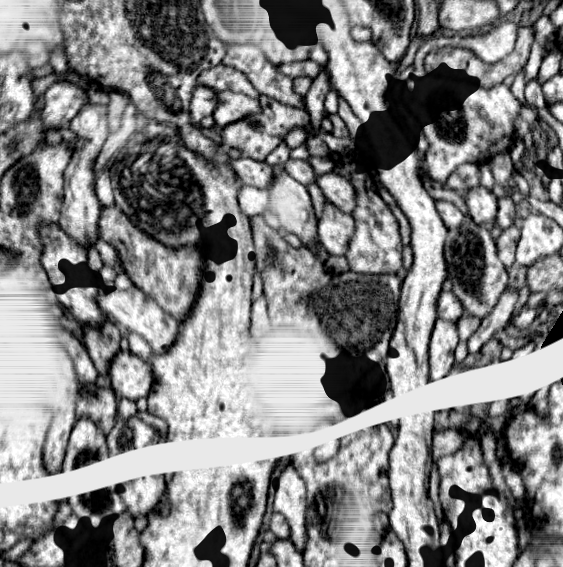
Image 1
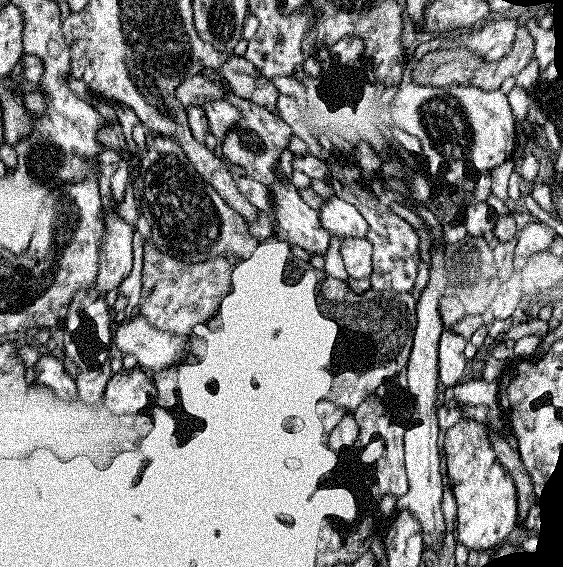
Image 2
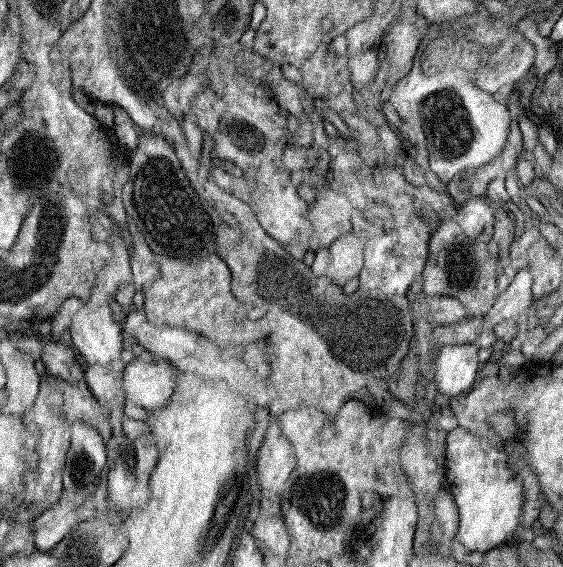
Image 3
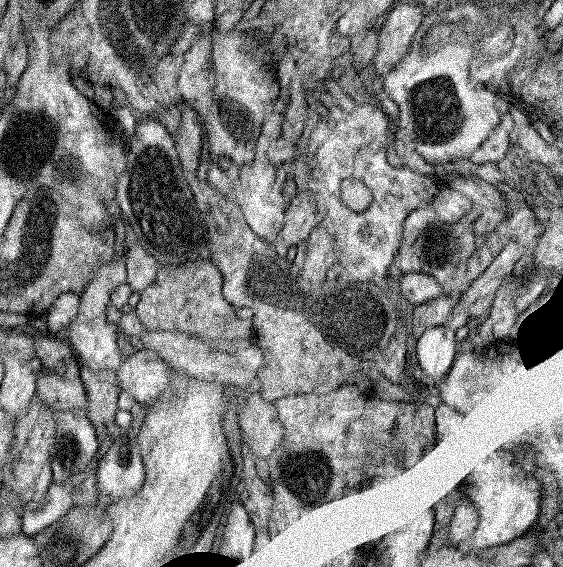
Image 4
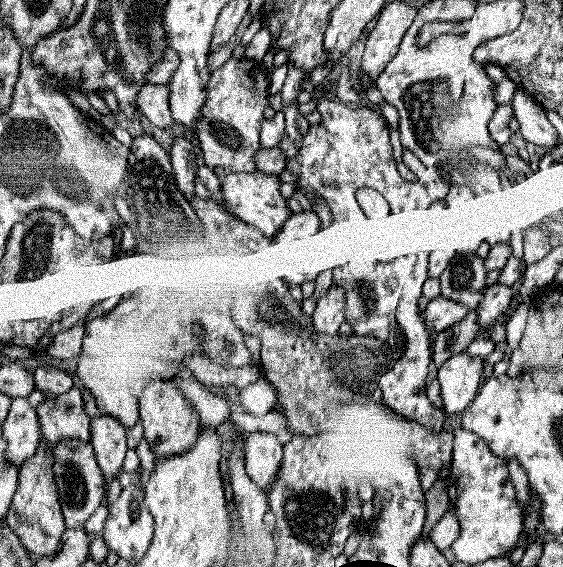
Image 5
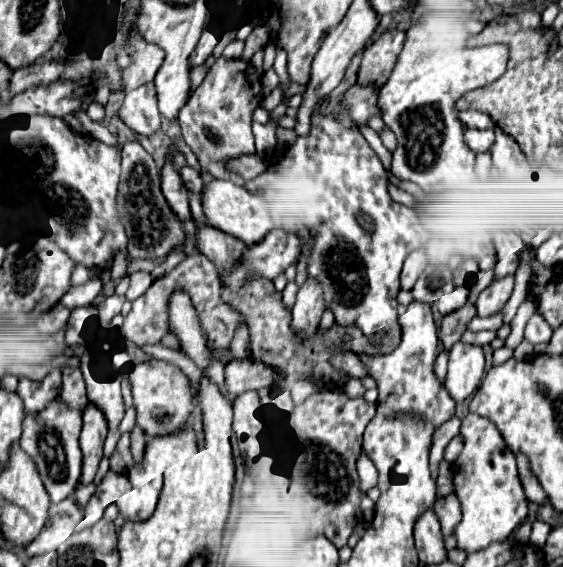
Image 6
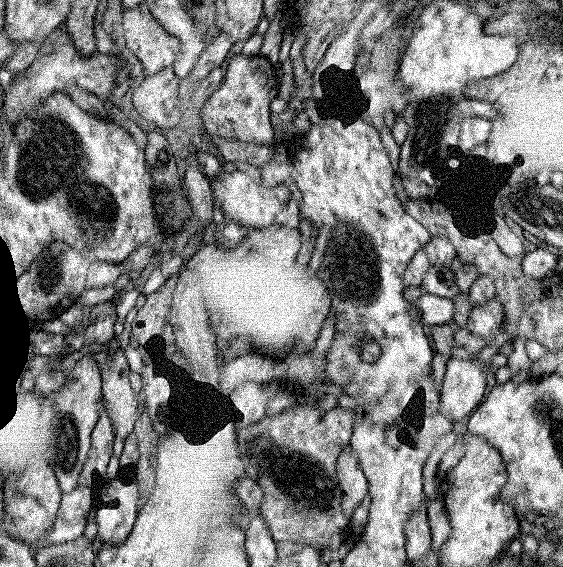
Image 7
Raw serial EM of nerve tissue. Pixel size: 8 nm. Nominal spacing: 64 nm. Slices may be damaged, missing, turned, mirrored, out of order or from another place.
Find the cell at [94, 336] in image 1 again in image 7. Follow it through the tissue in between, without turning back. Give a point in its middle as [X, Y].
[101, 449]

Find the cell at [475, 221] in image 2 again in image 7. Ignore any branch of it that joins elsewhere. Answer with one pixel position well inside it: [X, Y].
[441, 252]

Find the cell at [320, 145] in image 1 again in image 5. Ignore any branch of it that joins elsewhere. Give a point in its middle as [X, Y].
[272, 161]

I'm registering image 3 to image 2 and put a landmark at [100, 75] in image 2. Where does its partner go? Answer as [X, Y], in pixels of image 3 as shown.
[100, 80]

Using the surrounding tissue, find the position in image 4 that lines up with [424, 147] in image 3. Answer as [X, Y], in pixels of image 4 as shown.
[413, 131]

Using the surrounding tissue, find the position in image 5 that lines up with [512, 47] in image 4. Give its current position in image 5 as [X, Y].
[521, 21]

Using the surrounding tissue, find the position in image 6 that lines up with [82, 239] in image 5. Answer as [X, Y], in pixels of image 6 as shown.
[75, 251]

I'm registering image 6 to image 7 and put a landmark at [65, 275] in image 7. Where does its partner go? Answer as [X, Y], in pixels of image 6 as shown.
[40, 276]

